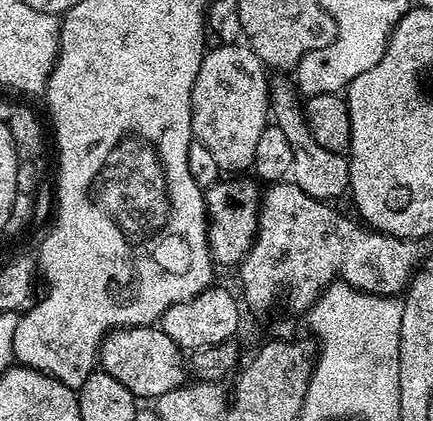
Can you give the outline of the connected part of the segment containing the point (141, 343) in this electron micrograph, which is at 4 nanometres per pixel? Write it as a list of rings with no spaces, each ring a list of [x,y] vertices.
[[[145,326],[142,328],[117,328],[109,331],[100,343],[98,364],[105,372],[109,372],[126,390],[130,390],[137,398],[149,396],[155,398],[175,388],[183,388],[186,377],[180,367],[185,367],[182,349],[159,328]]]

